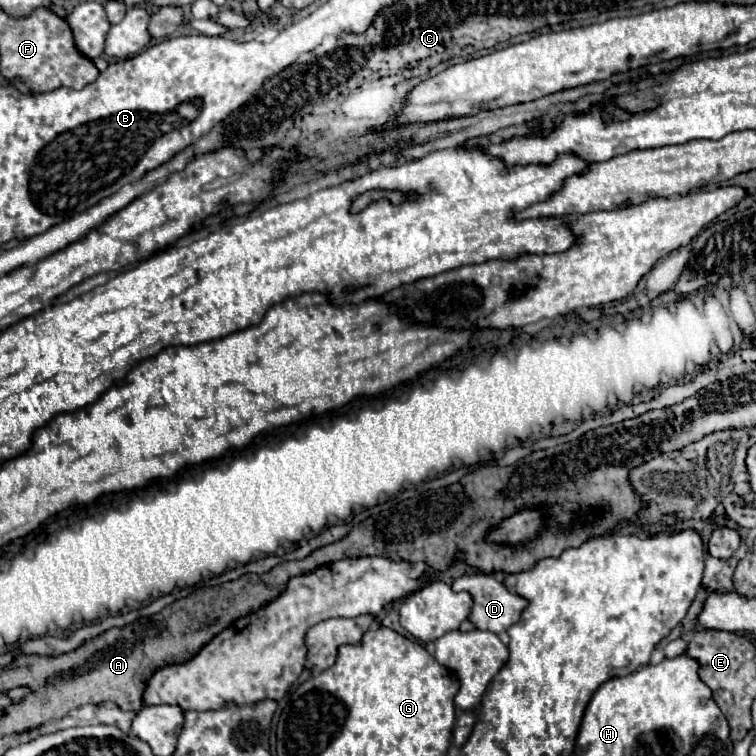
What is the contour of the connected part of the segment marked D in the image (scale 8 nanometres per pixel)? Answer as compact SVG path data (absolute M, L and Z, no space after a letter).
M472 574L472 576L460 576L454 580L452 584L454 592L468 592L474 600L472 612L468 616L468 620L478 628L478 630L490 630L494 634L504 634L512 624L516 624L516 620L520 620L522 610L526 608L526 600L518 594L512 594L506 590L506 586L502 582L496 582L490 574Z

